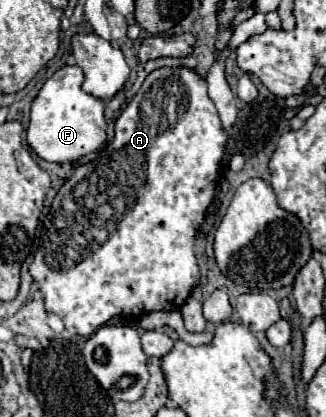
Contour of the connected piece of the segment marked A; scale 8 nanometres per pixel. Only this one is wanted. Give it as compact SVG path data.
M161 67L147 75L141 89L133 97L133 101L123 109L119 119L115 121L115 139L97 153L97 157L85 165L79 165L69 181L59 189L59 193L53 199L53 205L49 209L49 215L43 221L43 227L47 229L47 245L41 245L35 253L35 259L31 263L31 275L35 283L39 285L39 291L45 299L45 309L49 313L55 313L63 319L65 329L73 335L89 337L95 333L101 325L105 325L111 317L141 317L151 311L177 311L191 295L193 287L199 283L199 265L195 261L193 253L193 241L197 235L197 229L201 227L205 219L205 211L213 201L217 177L219 177L219 165L225 155L227 145L227 133L221 125L219 113L213 105L213 101L207 95L207 81L197 71L187 67Z

